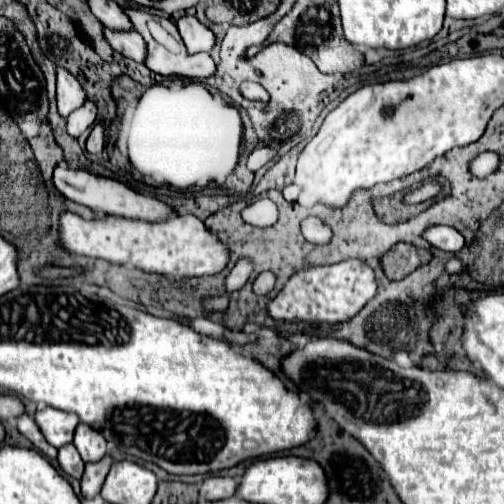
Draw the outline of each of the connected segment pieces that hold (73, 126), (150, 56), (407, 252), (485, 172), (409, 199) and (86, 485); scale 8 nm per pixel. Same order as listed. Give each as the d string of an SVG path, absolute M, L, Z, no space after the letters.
M86 98L86 102L68 116L68 134L78 138L94 122L96 122L96 104Z
M126 8L124 14L130 18L132 22L132 28L136 32L142 34L144 42L146 42L146 60L144 60L144 66L148 66L152 72L156 74L162 74L162 76L186 76L186 78L192 78L192 80L200 80L200 78L208 78L214 74L214 60L210 58L210 54L206 52L198 52L198 54L188 54L186 52L186 46L176 30L176 24L164 16L156 16L156 14L150 14L150 12L144 12L144 10L132 10L132 8Z
M398 242L388 250L386 256L380 258L380 266L390 280L402 280L406 274L416 270L422 264L432 260L432 252L428 248L418 248L414 244Z
M487 151L471 161L469 170L474 176L482 179L493 173L498 166L499 156L496 153Z
M424 182L420 188L410 190L410 192L402 198L402 202L404 202L404 204L418 204L418 202L436 198L440 192L442 192L442 186L440 186L438 182Z
M106 454L102 460L86 464L86 472L82 476L82 494L84 494L84 498L98 496L98 490L102 488L102 482L104 482L112 462L114 462L114 458Z

